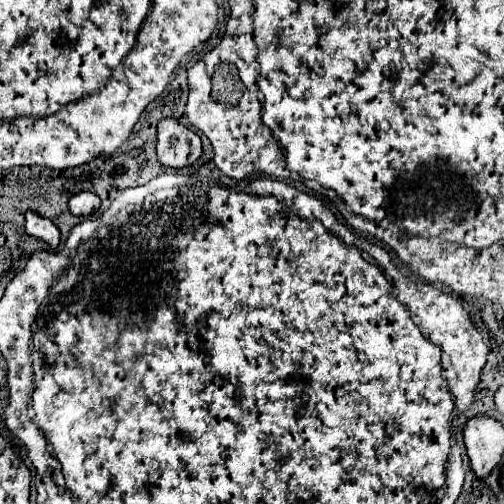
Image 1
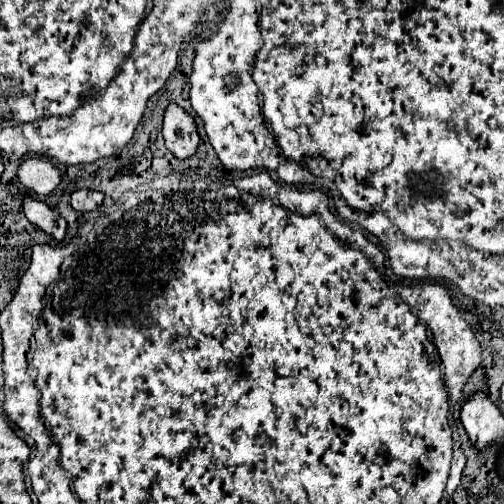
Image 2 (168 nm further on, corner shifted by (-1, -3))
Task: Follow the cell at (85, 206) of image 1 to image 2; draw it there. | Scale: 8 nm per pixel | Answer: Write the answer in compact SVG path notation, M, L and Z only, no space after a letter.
M76 190L72 194L72 208L76 212L92 212L96 210L104 200L104 194L102 192L96 192L96 190Z

